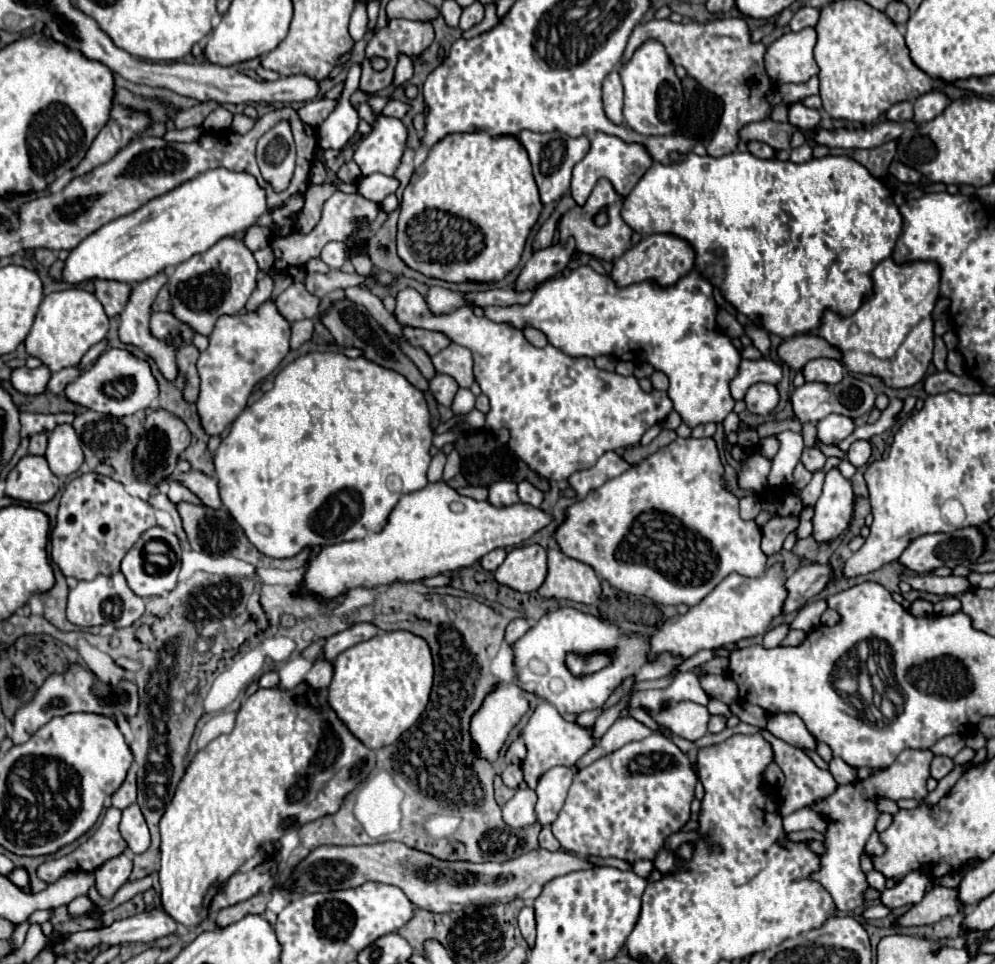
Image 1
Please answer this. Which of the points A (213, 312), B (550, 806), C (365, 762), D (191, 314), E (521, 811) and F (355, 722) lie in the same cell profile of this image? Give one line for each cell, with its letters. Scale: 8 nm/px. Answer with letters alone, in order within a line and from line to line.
A D
B
C
E
F

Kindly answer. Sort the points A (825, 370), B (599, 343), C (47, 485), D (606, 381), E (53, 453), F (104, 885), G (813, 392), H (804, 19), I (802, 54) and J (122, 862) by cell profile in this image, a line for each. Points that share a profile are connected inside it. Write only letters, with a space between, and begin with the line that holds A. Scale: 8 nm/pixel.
A
B
C
D
E
F J
G
H
I

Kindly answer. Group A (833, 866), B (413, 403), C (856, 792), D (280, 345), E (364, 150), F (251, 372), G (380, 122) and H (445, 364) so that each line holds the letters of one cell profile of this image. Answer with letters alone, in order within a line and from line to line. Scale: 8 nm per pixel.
A C
B
D F
E G
H

